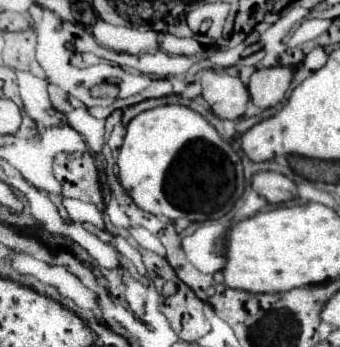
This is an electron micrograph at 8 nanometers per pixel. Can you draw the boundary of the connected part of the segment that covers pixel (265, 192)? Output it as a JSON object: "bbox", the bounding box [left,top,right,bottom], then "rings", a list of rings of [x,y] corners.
{"bbox":[252,171,298,205],"rings":[[[274,171],[256,173],[252,177],[252,189],[272,205],[292,201],[298,195],[296,183],[292,179],[288,179],[286,175],[274,173]]]}

